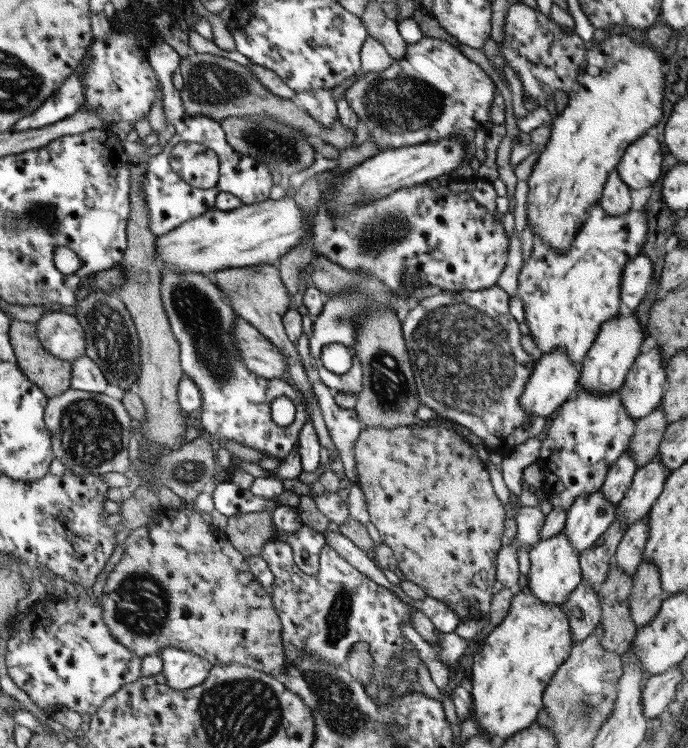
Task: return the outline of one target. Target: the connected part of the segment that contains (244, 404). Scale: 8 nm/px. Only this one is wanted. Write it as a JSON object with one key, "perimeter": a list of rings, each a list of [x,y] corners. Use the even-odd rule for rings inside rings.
{"perimeter":[[[162,266],[160,270],[159,292],[169,328],[178,342],[179,368],[186,377],[189,377],[197,385],[201,393],[202,405],[196,416],[199,417],[204,429],[203,432],[254,448],[263,452],[263,456],[267,458],[277,458],[279,462],[283,461],[291,448],[297,448],[298,432],[308,416],[300,392],[287,380],[271,379],[269,381],[253,374],[251,371],[247,371],[247,367],[239,359],[232,339],[232,322],[235,314],[221,290],[212,285],[205,275],[196,272],[175,274],[166,270],[166,268],[162,268]],[[278,396],[286,396],[295,405],[293,420],[285,426],[275,424],[270,415],[270,404]]]}

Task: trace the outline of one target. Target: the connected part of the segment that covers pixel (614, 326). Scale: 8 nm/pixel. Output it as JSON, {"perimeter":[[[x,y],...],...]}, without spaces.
{"perimeter":[[[635,310],[625,317],[619,317],[617,314],[608,322],[604,322],[581,360],[577,387],[580,386],[591,394],[608,394],[608,392],[616,391],[637,358],[644,338],[645,333],[641,331],[637,323]]]}

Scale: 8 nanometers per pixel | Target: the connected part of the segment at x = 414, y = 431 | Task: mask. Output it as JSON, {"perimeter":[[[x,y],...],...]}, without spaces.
{"perimeter":[[[435,424],[428,427],[363,428],[356,438],[352,449],[357,475],[355,484],[363,492],[369,522],[377,529],[381,537],[381,543],[391,549],[393,556],[399,563],[398,568],[405,579],[417,584],[417,587],[421,588],[427,597],[447,605],[451,612],[457,615],[460,620],[479,620],[487,616],[490,609],[490,600],[495,593],[492,585],[496,581],[496,554],[500,549],[499,538],[501,538],[503,532],[505,511],[503,510],[503,505],[493,493],[484,462],[477,457],[471,445],[457,435],[455,431]]]}

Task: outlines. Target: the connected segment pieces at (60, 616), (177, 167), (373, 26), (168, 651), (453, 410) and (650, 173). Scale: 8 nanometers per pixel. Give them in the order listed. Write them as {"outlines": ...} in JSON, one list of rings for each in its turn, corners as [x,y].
{"outlines":[[[[80,593],[75,598],[63,594],[61,598],[46,597],[29,606],[25,613],[16,613],[5,631],[4,664],[7,676],[39,709],[49,712],[53,707],[65,707],[79,715],[93,715],[124,684],[133,682],[141,674],[141,659],[134,652],[113,640],[101,615],[101,603],[94,596]]],[[[196,143],[175,145],[168,155],[168,165],[184,183],[198,189],[213,188],[219,177],[215,153]]],[[[369,1],[358,17],[368,36],[379,42],[392,59],[403,56],[406,42],[396,29],[396,21],[383,15],[378,2]]],[[[167,647],[159,651],[162,660],[162,675],[172,688],[185,690],[197,686],[210,669],[210,662],[191,651]]],[[[497,285],[474,291],[443,291],[417,301],[415,307],[405,309],[400,321],[420,404],[431,408],[441,418],[464,426],[482,440],[487,450],[501,452],[502,458],[527,438],[541,439],[547,427],[545,418],[541,416],[532,418],[526,429],[522,427],[522,422],[528,417],[519,406],[519,395],[535,363],[521,348],[521,334],[507,309],[507,303],[507,294]]],[[[643,134],[623,152],[617,167],[618,179],[637,190],[651,186],[661,176],[661,150],[653,134]]]]}

